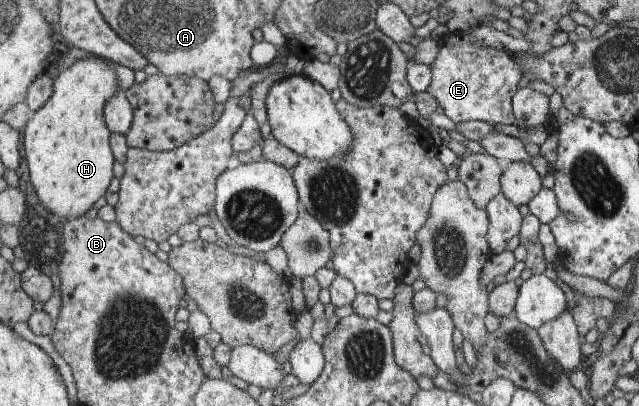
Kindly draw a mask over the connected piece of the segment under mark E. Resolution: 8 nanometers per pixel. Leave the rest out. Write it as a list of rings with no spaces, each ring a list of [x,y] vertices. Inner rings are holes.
[[[453,32],[439,42],[437,59],[429,65],[433,81],[431,93],[444,114],[454,123],[484,121],[491,125],[514,125],[514,98],[520,89],[523,69],[512,54],[476,43],[467,32]]]

